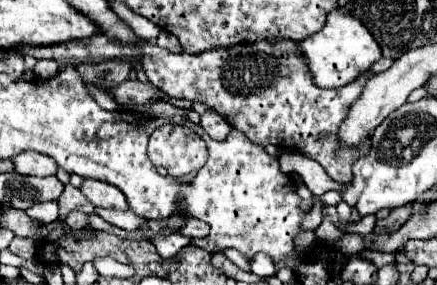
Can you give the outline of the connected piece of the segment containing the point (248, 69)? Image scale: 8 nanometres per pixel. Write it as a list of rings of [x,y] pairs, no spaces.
[[[259,38],[259,42],[229,46],[227,50],[207,50],[203,54],[173,54],[149,42],[143,46],[143,70],[149,82],[167,96],[211,106],[233,128],[245,132],[251,142],[261,146],[275,144],[281,150],[297,150],[313,158],[339,184],[353,180],[353,162],[371,150],[369,138],[359,146],[341,142],[339,126],[373,72],[361,74],[343,88],[319,88],[301,56],[299,42],[291,42],[291,38],[275,38],[275,42]]]

